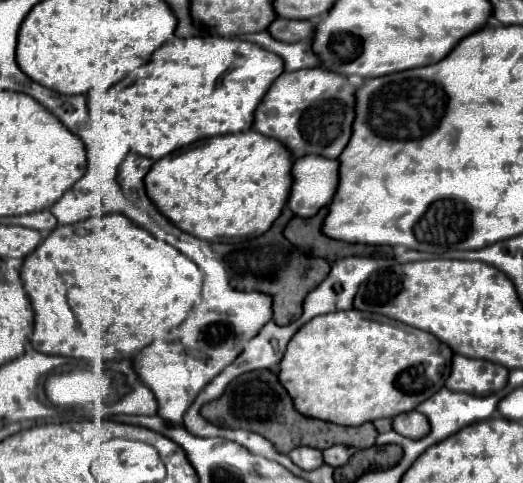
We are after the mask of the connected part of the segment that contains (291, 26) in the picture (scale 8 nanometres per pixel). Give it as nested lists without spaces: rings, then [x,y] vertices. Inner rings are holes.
[[[274,19],[268,27],[268,33],[276,39],[276,41],[284,41],[284,43],[298,43],[304,39],[312,37],[312,23],[310,21],[290,21],[290,19]]]

